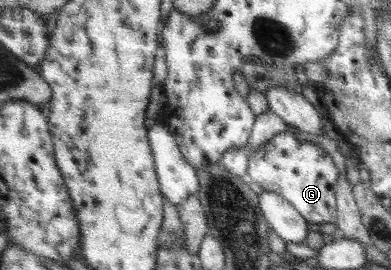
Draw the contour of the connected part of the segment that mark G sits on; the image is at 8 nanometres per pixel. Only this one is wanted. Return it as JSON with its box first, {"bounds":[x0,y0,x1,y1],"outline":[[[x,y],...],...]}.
{"bounds":[246,129,339,224],"outline":[[[287,129],[250,155],[246,178],[254,182],[257,189],[275,192],[287,199],[308,223],[335,224],[338,221],[335,187],[339,171],[331,157],[323,155],[325,151],[321,147],[297,139],[293,130]]]}

